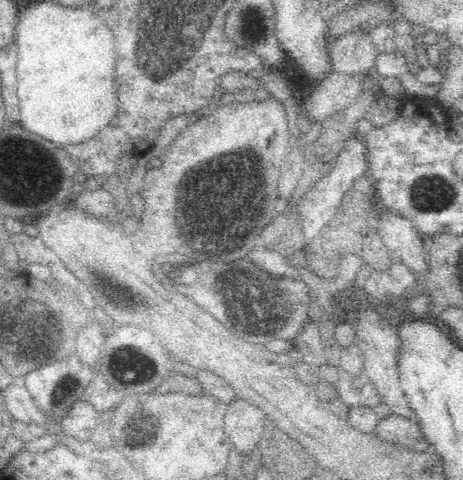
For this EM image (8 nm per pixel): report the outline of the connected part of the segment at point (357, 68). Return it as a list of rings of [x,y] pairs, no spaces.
[[[362,30],[348,32],[341,38],[332,39],[328,47],[333,72],[364,74],[370,68],[375,68],[378,52],[369,33]]]

